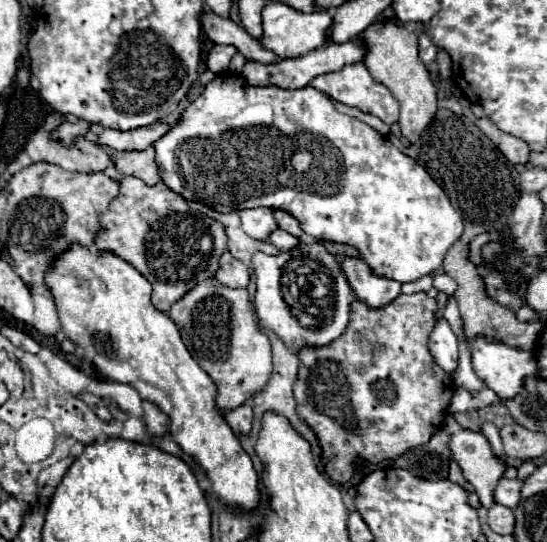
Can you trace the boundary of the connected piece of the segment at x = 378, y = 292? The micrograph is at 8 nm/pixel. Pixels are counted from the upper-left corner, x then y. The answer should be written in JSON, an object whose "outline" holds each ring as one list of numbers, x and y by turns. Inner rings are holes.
{"outline":[[347,257,343,263,343,273,349,279,357,299,365,301,369,307,385,307,395,297,401,295,401,283,387,277,379,277,363,259]]}

